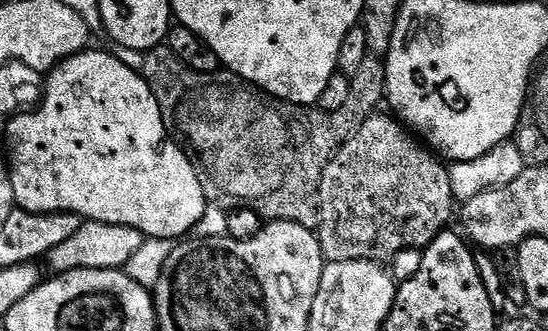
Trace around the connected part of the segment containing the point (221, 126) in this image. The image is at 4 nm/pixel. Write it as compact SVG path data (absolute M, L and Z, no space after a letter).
M167 44L149 49L143 54L142 61L142 76L154 99L158 99L168 135L190 159L198 175L198 183L202 183L205 202L217 201L224 211L253 209L265 222L289 221L315 226L320 219L322 175L330 159L357 133L365 119L379 110L376 108L380 101L382 105L386 97L385 62L376 55L369 55L362 62L361 69L350 79L350 99L346 99L346 104L339 111L329 113L319 107L290 105L286 101L280 101L264 90L257 89L249 81L237 77L235 73L194 71L186 67L186 63L182 63L182 59L178 59L178 55L174 55Z

